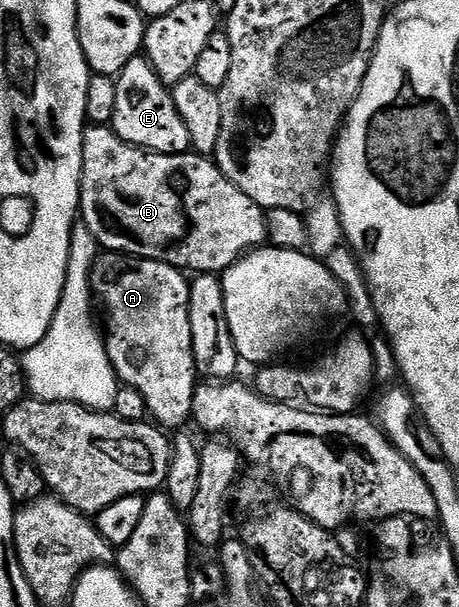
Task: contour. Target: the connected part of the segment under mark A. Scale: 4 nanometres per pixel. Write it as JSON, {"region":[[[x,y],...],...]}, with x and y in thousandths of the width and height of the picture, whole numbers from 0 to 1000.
{"region":[[[227,417],[200,435],[200,476],[216,504],[227,504],[235,530],[227,572],[255,626],[309,651],[320,682],[351,705],[412,695],[431,636],[410,507],[412,455],[349,427],[279,423],[266,430],[259,418]]]}

